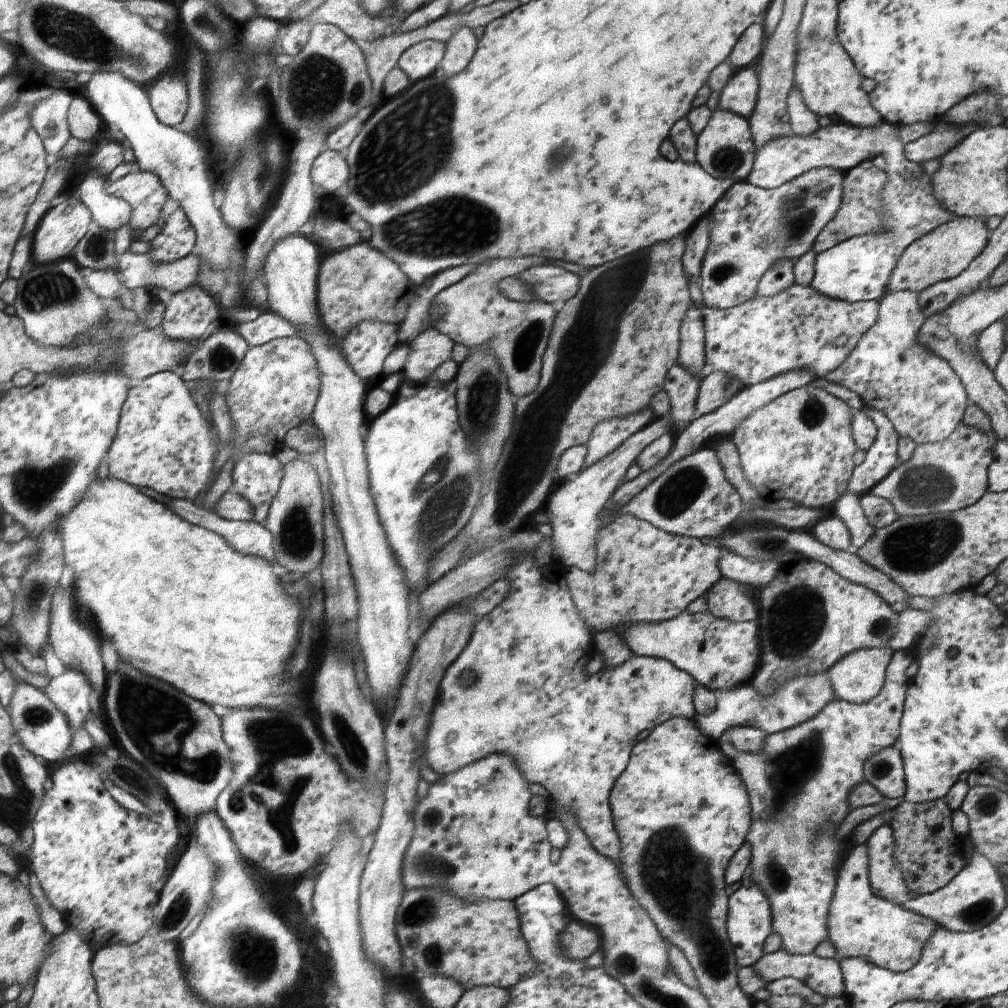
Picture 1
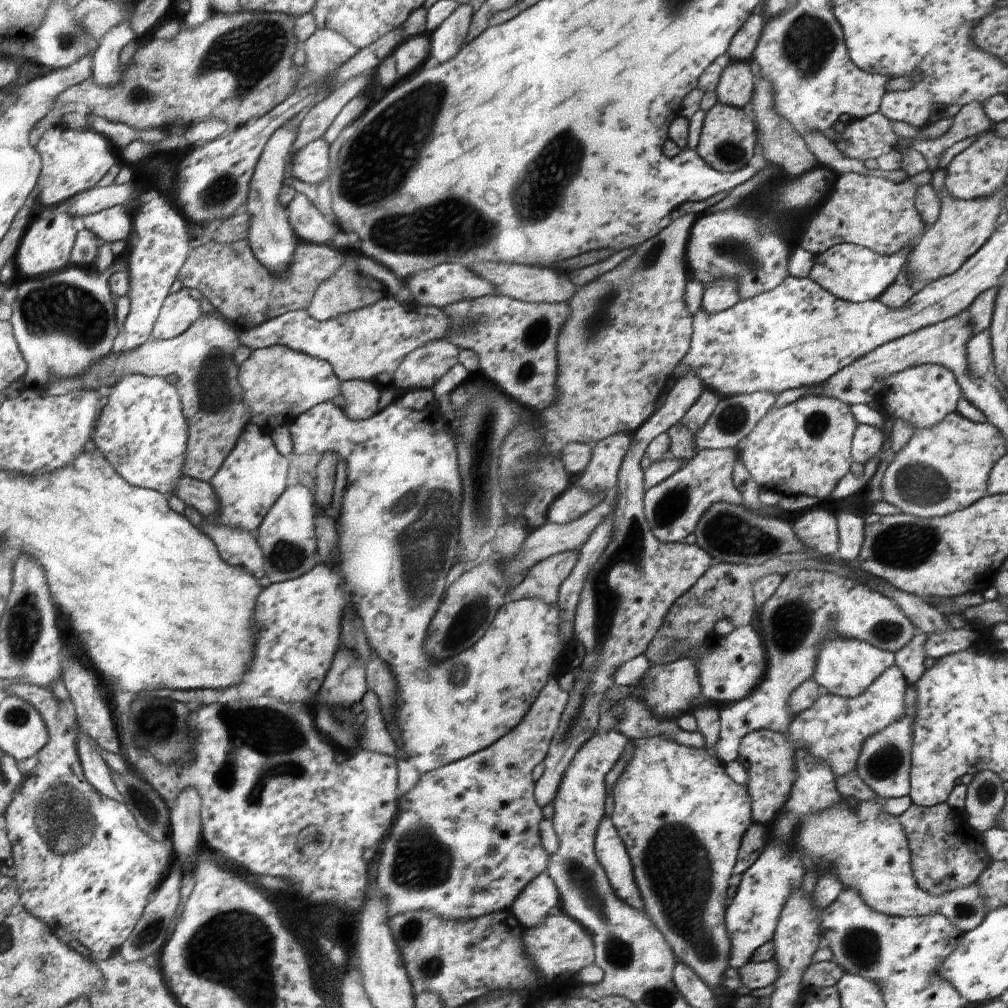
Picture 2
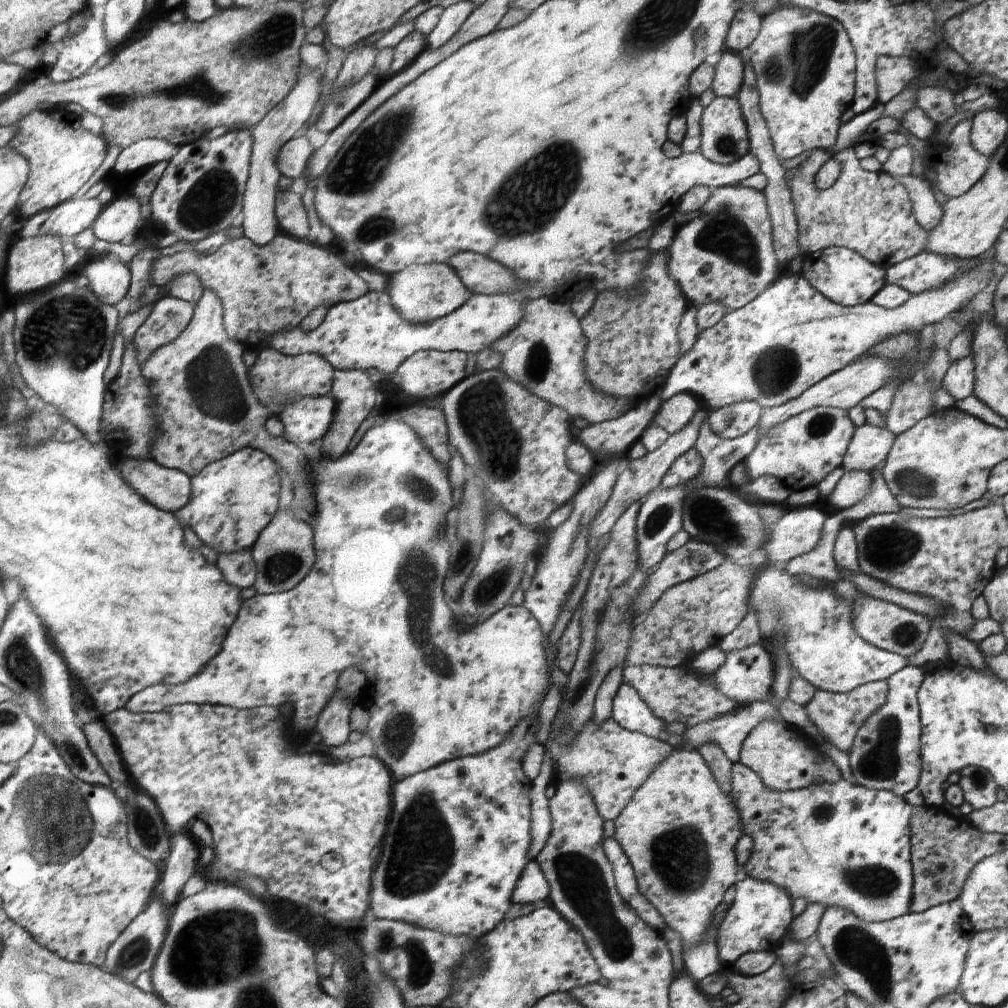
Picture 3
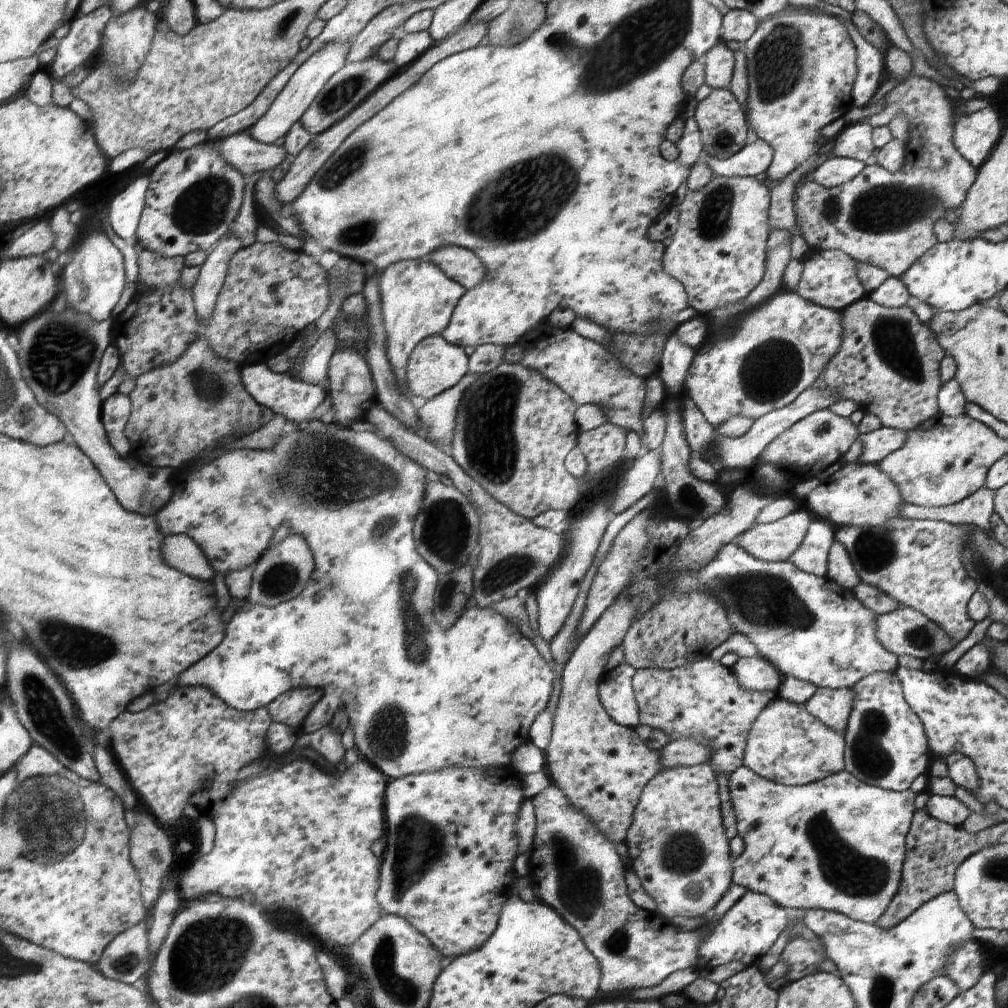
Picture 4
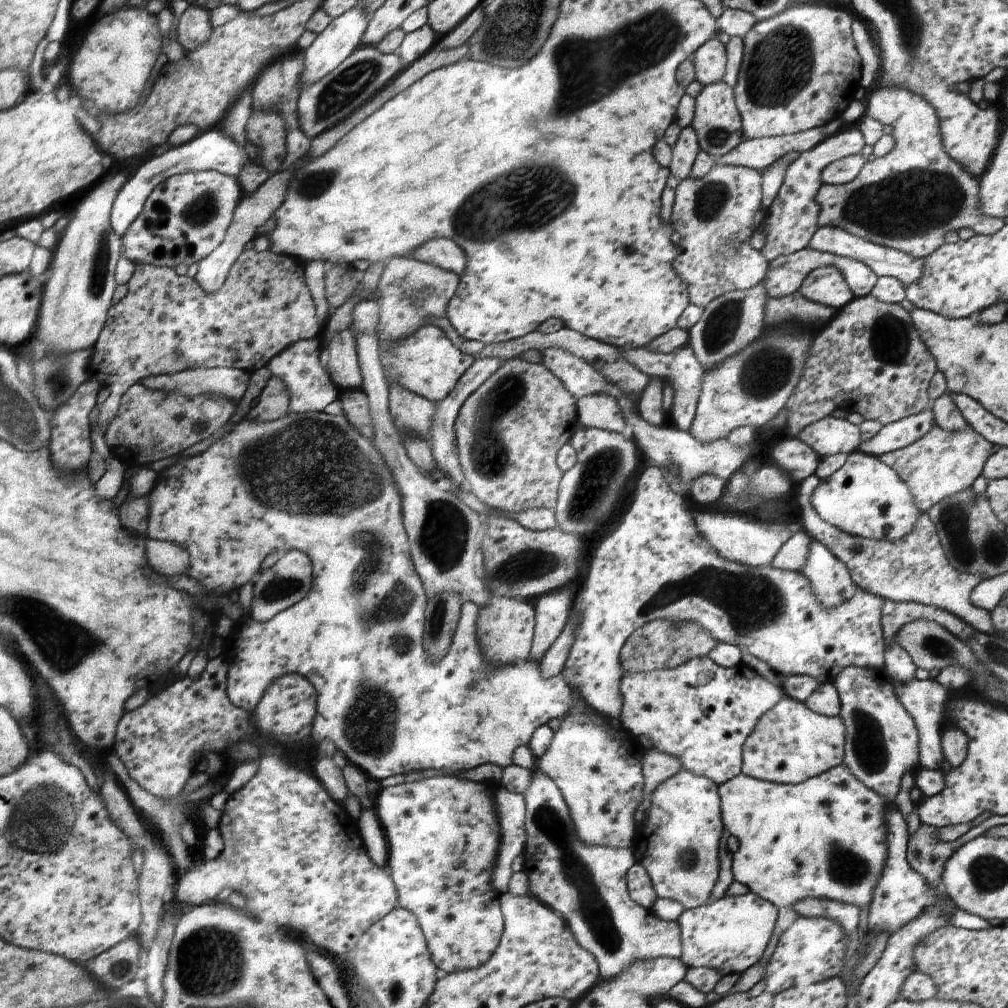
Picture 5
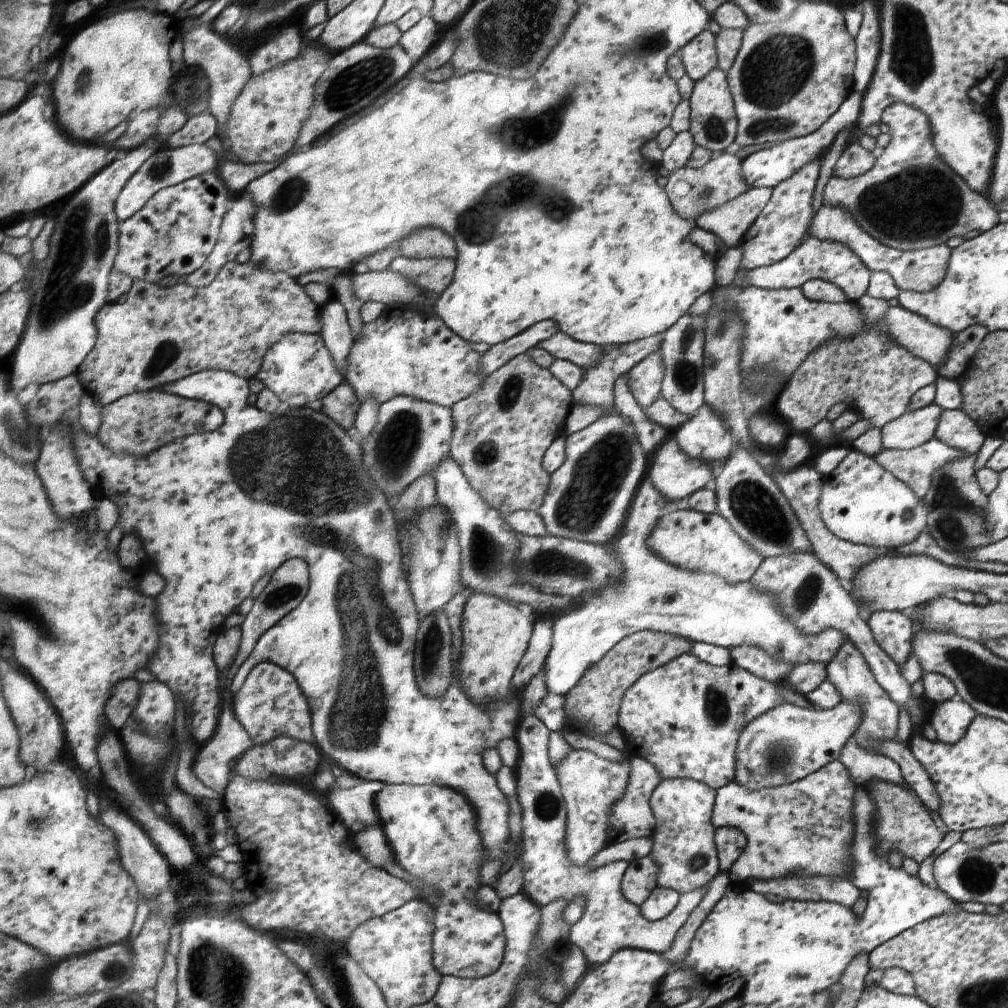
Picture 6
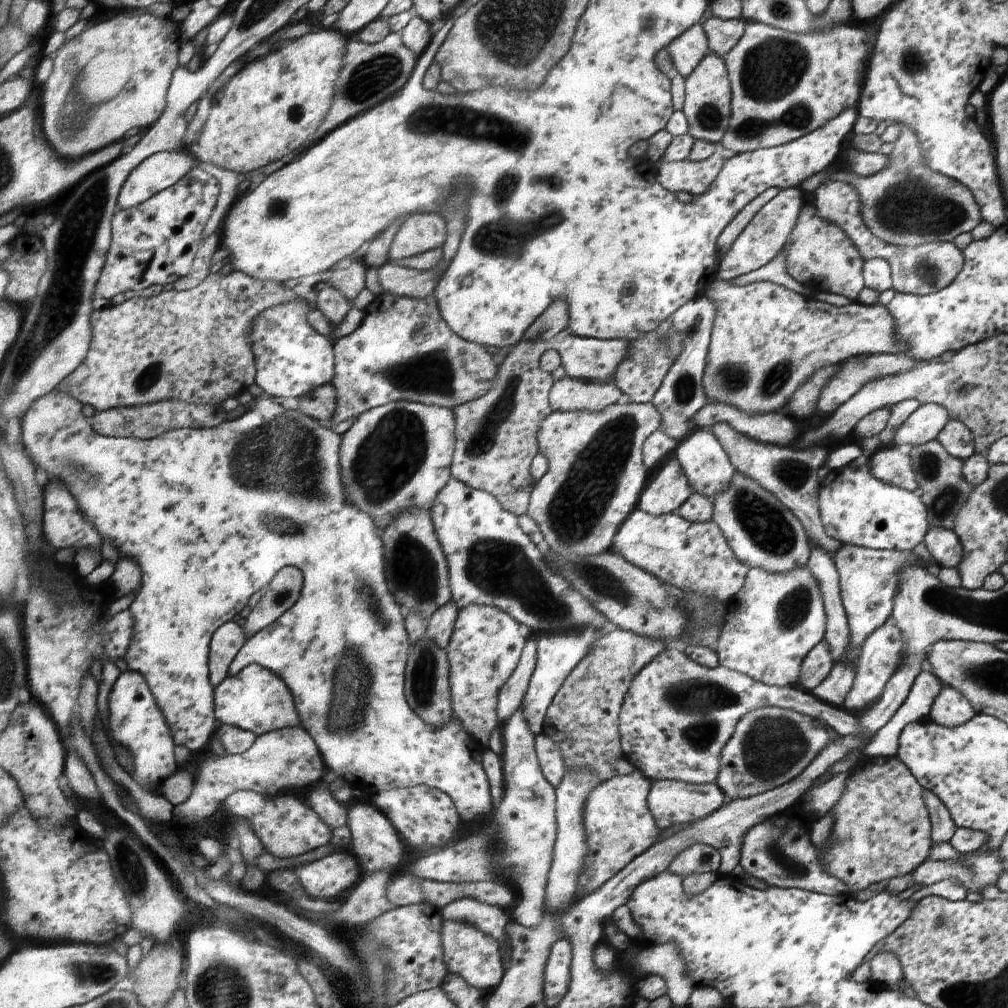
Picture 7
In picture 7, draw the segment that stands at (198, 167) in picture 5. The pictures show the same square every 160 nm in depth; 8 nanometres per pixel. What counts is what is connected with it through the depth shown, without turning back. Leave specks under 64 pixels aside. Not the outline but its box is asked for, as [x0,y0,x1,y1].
[117,150,196,210]

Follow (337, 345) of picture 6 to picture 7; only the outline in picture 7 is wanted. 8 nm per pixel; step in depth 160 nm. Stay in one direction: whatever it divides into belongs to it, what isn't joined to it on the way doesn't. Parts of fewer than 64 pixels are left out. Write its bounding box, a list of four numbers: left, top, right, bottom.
[312,285,352,328]

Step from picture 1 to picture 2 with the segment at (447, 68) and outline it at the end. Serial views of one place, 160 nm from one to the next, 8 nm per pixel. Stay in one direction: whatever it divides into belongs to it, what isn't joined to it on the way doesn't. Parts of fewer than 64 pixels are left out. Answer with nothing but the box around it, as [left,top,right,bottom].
[430,2,475,64]

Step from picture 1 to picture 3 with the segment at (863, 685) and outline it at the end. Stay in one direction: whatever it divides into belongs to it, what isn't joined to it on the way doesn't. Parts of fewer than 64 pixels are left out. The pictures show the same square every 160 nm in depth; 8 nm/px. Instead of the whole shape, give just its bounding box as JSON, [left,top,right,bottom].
[749,563,907,693]

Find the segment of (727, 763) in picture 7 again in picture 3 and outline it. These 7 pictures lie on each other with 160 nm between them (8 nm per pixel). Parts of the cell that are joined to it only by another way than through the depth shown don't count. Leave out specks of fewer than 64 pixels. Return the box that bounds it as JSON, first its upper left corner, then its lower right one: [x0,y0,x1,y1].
[739,719,842,791]

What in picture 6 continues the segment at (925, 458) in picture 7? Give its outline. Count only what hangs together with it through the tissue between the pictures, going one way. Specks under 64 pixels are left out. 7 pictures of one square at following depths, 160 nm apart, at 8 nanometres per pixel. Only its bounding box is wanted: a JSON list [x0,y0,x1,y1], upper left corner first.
[921,454,992,554]

